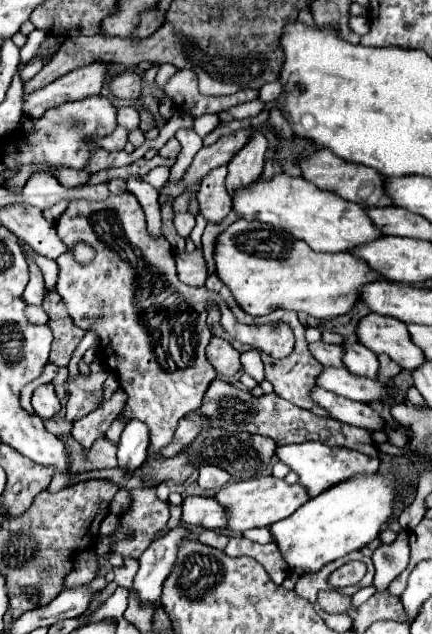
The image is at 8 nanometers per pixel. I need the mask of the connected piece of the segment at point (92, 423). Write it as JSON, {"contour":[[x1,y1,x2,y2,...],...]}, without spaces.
{"contour":[[119,388,109,400,101,402,97,410,87,414,85,418,73,422,71,436,81,444,84,450,89,450,97,438,101,438,111,422,117,418,117,414,123,410,125,404,125,392]]}

